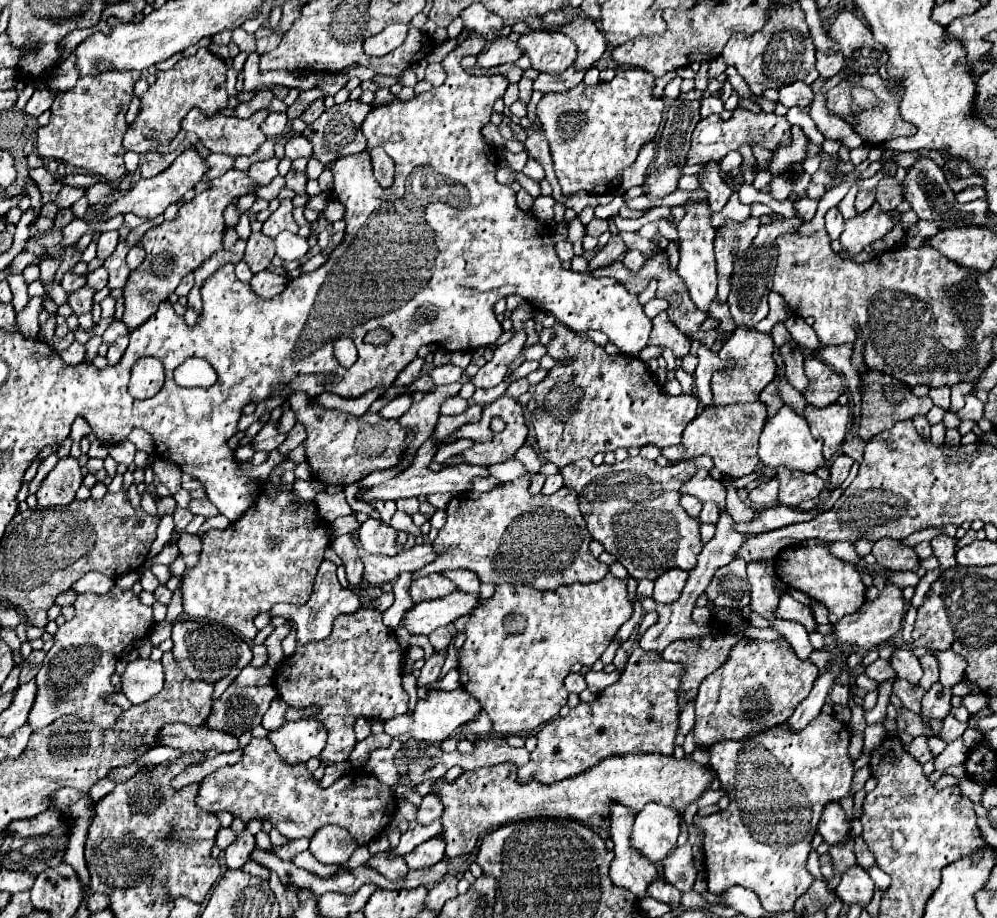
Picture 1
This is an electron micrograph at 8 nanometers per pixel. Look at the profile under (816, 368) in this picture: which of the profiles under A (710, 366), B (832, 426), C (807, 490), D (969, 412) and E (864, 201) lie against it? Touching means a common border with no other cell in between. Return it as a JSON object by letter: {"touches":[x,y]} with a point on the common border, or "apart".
{"A":"apart","B":{"touches":[823,406]},"C":"apart","D":"apart","E":"apart"}

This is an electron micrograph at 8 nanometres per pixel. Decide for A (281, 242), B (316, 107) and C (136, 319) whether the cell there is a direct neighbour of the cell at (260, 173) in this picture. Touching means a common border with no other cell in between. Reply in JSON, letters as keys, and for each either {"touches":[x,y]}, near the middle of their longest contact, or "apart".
{"A":"apart","B":"apart","C":{"touches":[251,179]}}

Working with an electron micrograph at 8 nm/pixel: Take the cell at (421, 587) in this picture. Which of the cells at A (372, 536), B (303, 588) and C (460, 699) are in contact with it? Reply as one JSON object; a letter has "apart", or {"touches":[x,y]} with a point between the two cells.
{"A":"apart","B":"apart","C":"apart"}

